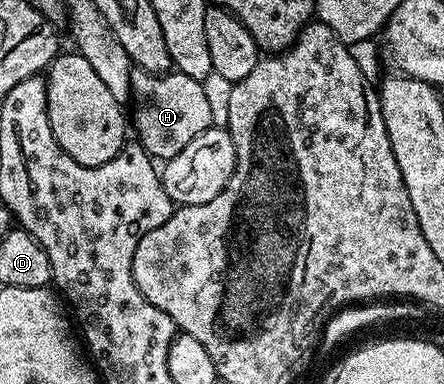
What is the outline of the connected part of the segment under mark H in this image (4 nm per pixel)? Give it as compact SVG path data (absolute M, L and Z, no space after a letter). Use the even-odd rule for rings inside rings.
M170 70L164 74L134 71L131 78L131 128L137 131L136 143L158 161L169 161L193 138L212 125L210 105L202 81ZM133 108L133 112L132 112Z

